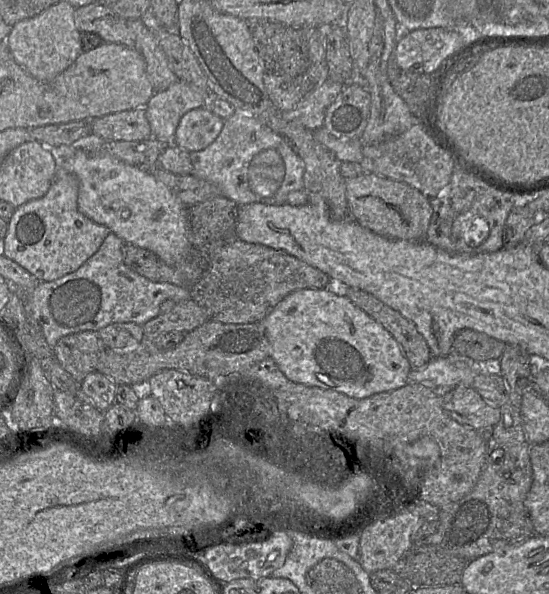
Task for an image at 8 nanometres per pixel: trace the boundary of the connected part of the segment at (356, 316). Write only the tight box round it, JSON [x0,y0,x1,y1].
[262,289,412,399]

